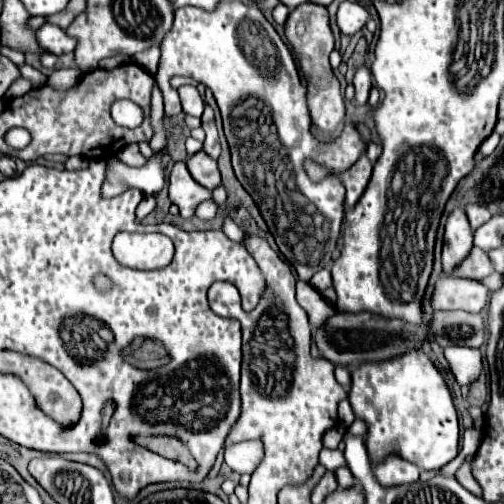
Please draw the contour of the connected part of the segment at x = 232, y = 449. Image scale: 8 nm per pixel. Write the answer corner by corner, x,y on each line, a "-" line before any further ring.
259,440
225,446
225,464
239,474
252,474
262,459
263,444

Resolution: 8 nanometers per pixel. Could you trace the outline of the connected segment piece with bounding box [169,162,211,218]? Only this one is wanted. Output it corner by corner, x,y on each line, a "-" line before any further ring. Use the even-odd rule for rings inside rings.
175,162
169,174
169,200
179,206
181,218
193,218
197,206
211,200
211,192
191,178
185,162

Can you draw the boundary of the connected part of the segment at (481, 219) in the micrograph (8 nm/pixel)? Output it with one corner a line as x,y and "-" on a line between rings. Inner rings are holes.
467,206
467,218
469,218
469,222
471,222
471,228
475,230
475,228
479,228
481,224
485,224
485,222
491,218
491,214
489,214
487,208
483,208
483,206

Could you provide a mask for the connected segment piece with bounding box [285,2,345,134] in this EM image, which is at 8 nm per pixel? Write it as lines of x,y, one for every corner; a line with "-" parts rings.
305,2
297,6
287,18
285,34
299,56
299,68
307,80
307,106
311,112
311,120
323,134
333,134
345,120
345,100
341,96
339,82
329,66
329,54
333,52
335,38
331,32
327,8
313,2

